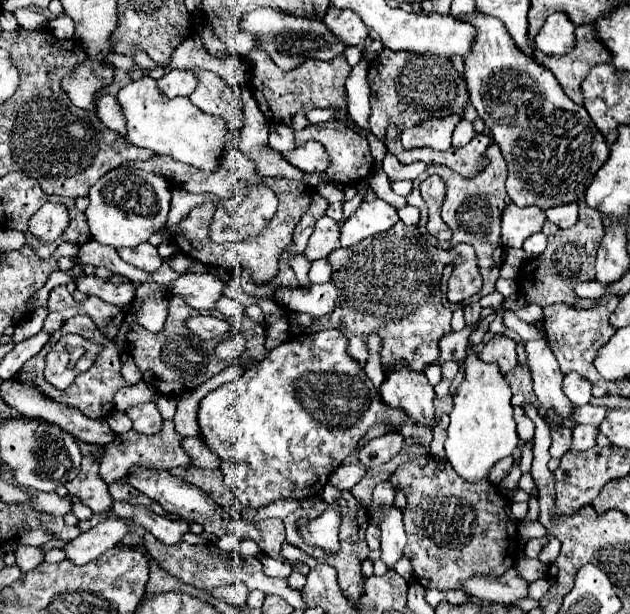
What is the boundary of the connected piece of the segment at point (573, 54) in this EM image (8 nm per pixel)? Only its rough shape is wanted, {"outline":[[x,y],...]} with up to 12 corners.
{"outline":[[593,24],[577,26],[569,54],[535,60],[555,74],[565,94],[583,104],[581,82],[611,62]]}

